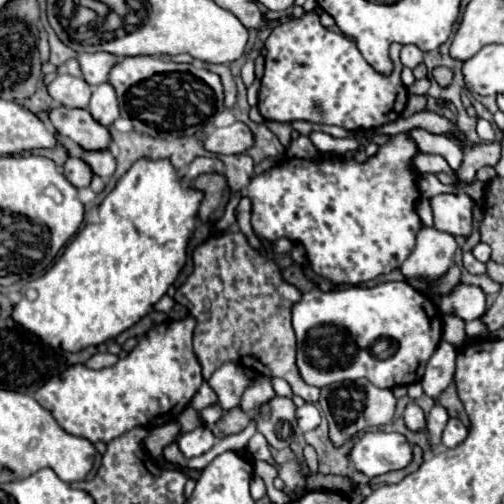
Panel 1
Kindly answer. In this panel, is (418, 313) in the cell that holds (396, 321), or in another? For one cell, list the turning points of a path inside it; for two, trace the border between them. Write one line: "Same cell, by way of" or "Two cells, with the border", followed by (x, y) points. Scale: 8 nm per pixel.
Same cell, by way of (405, 322)

